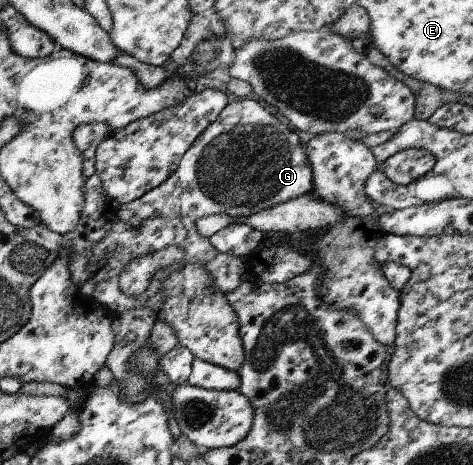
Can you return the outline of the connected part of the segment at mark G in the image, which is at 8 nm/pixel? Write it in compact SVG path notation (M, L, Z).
M252 98L230 99L228 104L193 141L184 152L176 170L164 182L151 188L133 201L118 205L115 216L136 229L145 220L162 217L190 217L196 219L228 213L231 217L245 217L253 212L270 208L273 204L309 194L312 188L309 167L298 136L267 112Z

